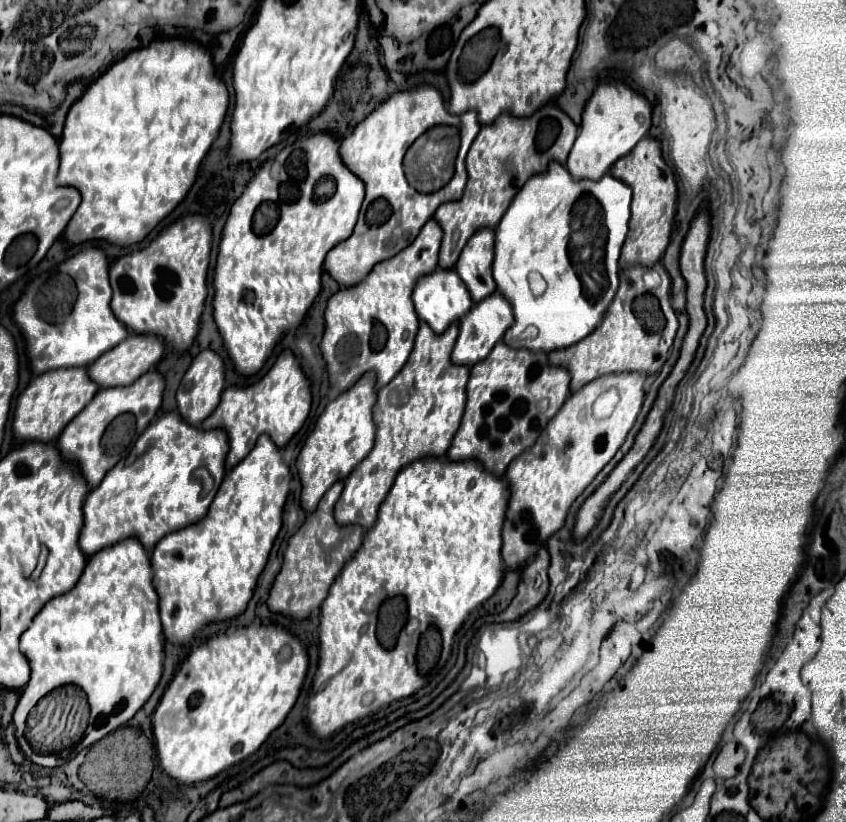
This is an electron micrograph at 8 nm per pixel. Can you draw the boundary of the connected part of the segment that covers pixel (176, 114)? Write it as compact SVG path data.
M180 38L154 40L150 46L132 50L114 62L82 92L66 116L60 138L58 182L78 188L82 204L72 216L64 238L70 244L108 240L118 246L130 246L140 242L188 194L200 162L218 138L228 100L228 88L216 72L212 54L200 42Z

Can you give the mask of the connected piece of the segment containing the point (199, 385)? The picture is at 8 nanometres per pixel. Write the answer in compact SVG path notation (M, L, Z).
M200 350L186 370L176 400L178 412L192 426L200 426L204 418L218 406L224 390L224 360L214 350Z

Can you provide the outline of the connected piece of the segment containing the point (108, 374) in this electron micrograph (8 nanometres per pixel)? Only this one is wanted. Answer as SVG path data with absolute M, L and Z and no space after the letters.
M130 334L124 342L108 350L108 354L92 362L88 372L100 388L128 386L158 364L166 352L160 342L162 338L148 338L148 334Z

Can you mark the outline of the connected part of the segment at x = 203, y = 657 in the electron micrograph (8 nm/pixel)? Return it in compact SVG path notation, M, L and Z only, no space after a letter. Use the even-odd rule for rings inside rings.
M274 624L240 626L232 632L218 632L210 636L202 646L190 650L188 658L178 668L170 686L166 688L154 716L154 742L160 758L160 766L174 780L182 784L204 782L228 766L248 758L262 742L276 730L302 690L308 672L308 652L298 636L286 628ZM200 694L202 700L196 708L190 706L190 696Z

